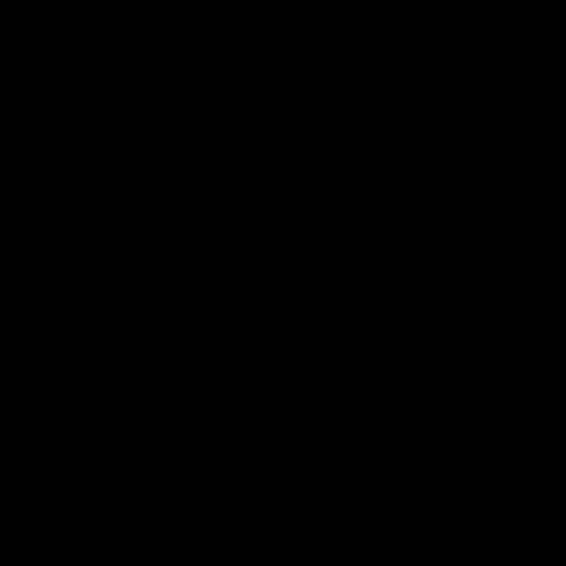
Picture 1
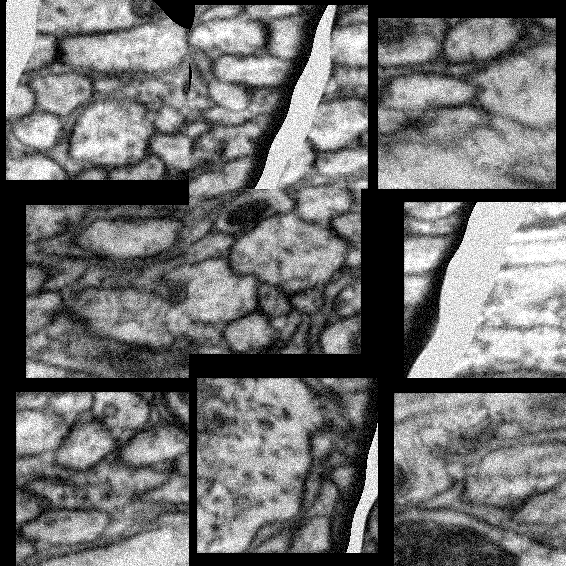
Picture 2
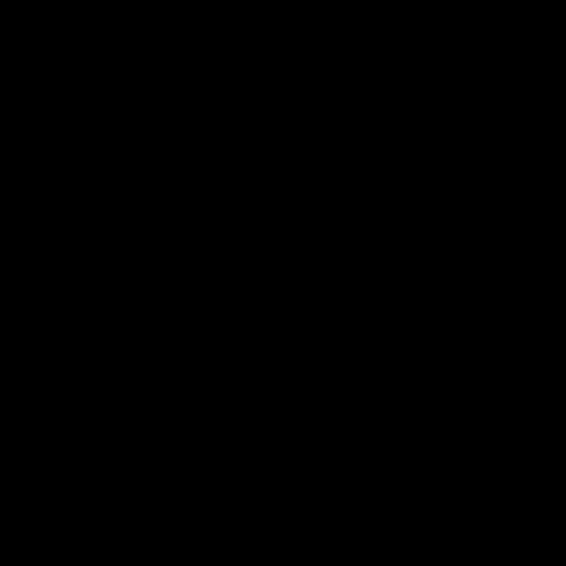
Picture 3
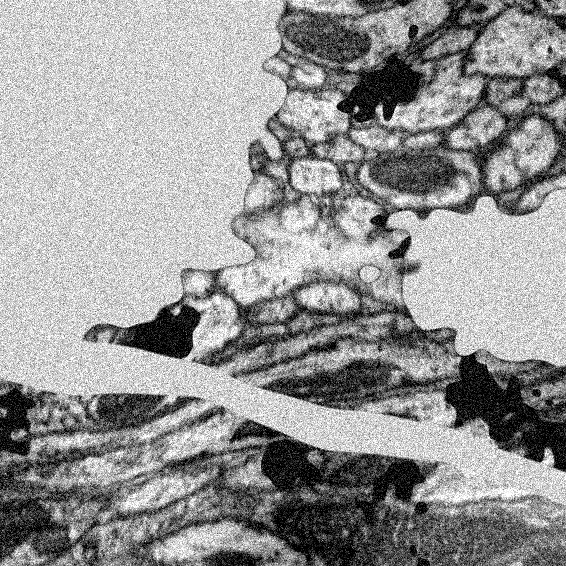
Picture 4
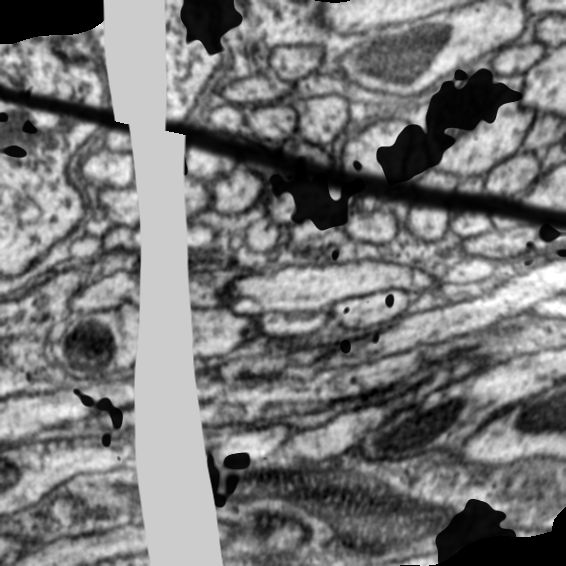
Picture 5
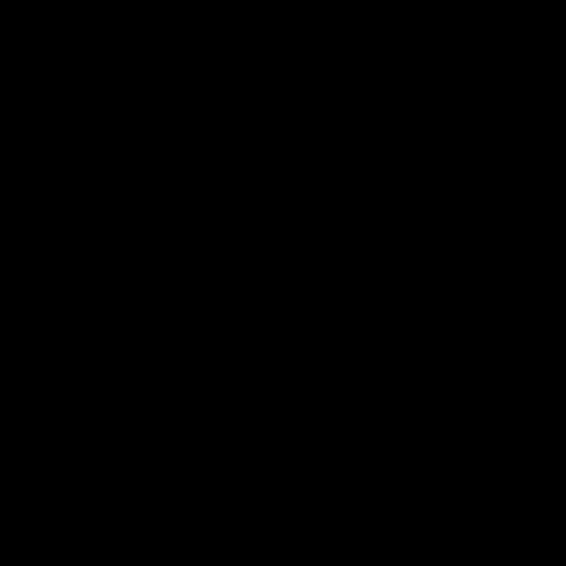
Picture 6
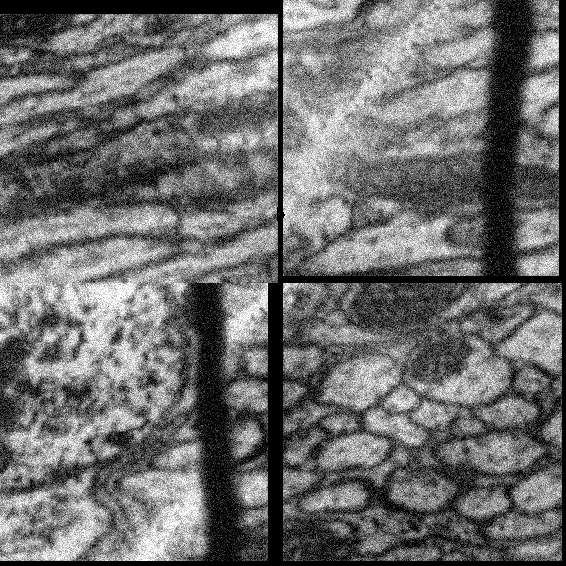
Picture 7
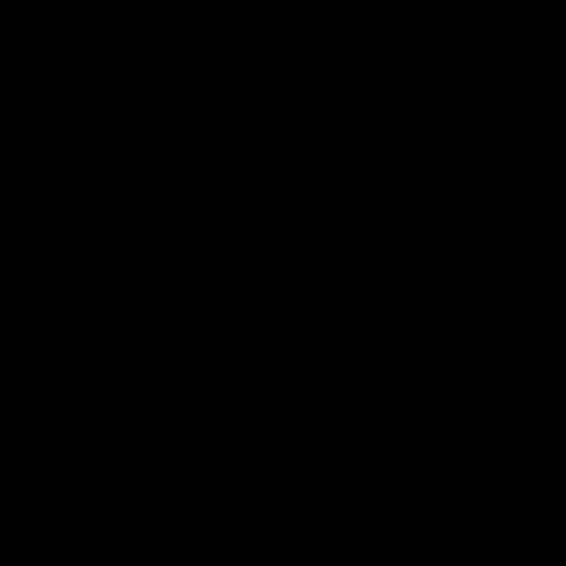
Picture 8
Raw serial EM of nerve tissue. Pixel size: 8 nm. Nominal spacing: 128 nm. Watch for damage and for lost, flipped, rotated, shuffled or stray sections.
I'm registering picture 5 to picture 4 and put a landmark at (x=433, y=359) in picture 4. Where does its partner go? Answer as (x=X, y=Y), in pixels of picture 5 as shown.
(x=470, y=340)

